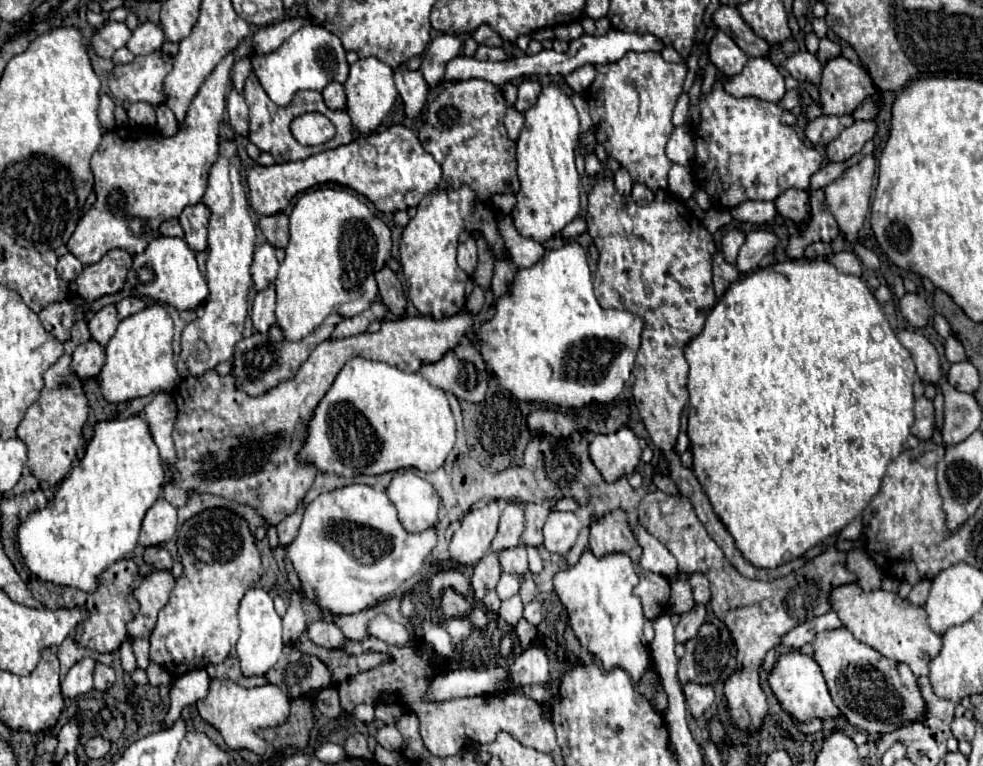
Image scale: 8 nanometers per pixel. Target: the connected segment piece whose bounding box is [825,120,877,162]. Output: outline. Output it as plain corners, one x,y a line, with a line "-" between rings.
855,122
853,126
845,128
839,138
835,138
831,144
825,148
825,158
827,162
845,162
853,154
857,154
867,140
871,140
877,134
877,124
875,122

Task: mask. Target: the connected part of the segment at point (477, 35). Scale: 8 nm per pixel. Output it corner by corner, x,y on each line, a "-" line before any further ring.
485,24
473,32
473,40
477,44
483,44
483,46
501,46
501,36

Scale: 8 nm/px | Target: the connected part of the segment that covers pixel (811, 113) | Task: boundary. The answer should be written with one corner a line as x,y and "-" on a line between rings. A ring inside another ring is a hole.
843,56
831,58
823,66
823,80
819,84
819,102
807,106
807,120
817,116
843,116
853,114
853,110
869,98
873,92
873,82
869,74
849,62

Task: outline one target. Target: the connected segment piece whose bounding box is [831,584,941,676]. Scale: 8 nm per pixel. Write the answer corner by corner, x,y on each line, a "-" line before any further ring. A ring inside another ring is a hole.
843,584
831,590
831,610
839,616
843,628
847,628
859,642
873,646
885,658
909,664
915,676
927,676
927,664
941,650
941,636
927,626
927,614
921,606
913,606
897,592
863,592
857,584

